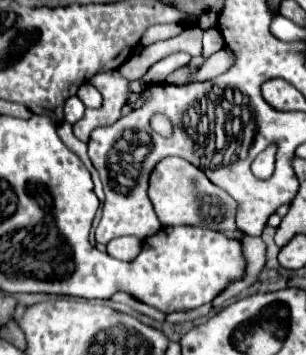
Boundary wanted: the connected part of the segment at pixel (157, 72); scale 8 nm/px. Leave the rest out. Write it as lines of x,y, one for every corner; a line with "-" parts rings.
176,52
176,54
172,54
172,56
168,56
168,58
162,58
160,62
156,62
156,64
146,72
144,82
146,82
146,84
148,84
148,82
160,84
160,82
166,80
166,76
168,76
172,70
188,64
190,60
191,56
188,56
186,52

